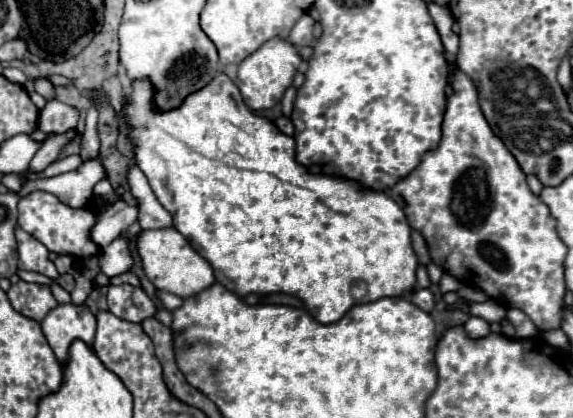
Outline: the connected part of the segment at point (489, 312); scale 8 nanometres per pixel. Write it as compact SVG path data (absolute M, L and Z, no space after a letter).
M487 300L483 304L477 304L477 302L471 302L469 304L469 312L473 316L479 316L479 318L485 318L487 322L501 322L505 318L505 306L501 306L499 302L495 300Z

